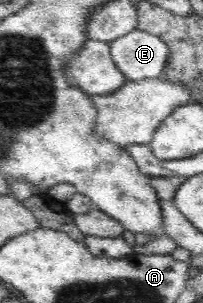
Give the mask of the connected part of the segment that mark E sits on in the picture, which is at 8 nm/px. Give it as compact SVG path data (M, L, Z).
M135 28L109 42L115 65L131 81L161 77L170 60L170 46L161 37Z

